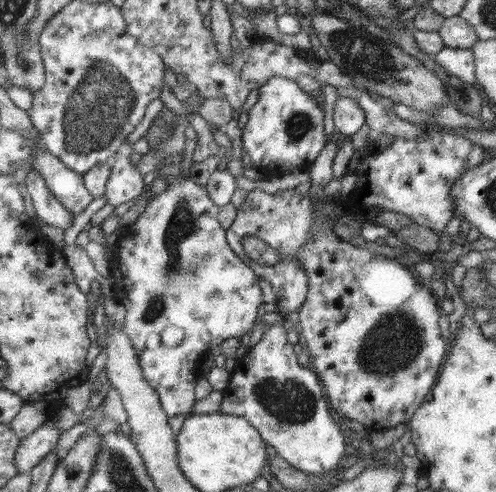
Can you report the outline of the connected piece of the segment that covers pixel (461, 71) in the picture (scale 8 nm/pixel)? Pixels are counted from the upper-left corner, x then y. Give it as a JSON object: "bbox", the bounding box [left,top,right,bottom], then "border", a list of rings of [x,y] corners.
{"bbox":[435,48,476,84],"border":[[[444,48],[435,55],[436,63],[464,82],[476,84],[475,59],[471,48]]]}

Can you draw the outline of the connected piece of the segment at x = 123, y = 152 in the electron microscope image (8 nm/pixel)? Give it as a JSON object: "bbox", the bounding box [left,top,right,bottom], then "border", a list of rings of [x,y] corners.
{"bbox":[106,142,143,206],"border":[[[130,142],[119,147],[115,160],[110,164],[110,176],[106,182],[106,204],[118,206],[142,194],[143,173],[132,166],[130,156],[134,150]]]}

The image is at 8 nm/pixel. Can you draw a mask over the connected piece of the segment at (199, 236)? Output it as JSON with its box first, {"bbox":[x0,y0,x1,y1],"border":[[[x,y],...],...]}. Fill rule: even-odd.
{"bbox":[109,152,264,417],"border":[[[181,152],[177,156],[168,157],[162,160],[162,162],[159,163],[159,166],[156,167],[159,173],[158,177],[168,180],[169,184],[164,192],[155,196],[147,204],[144,212],[138,217],[138,219],[131,226],[128,226],[129,229],[132,229],[130,237],[120,242],[120,246],[118,246],[118,258],[109,263],[109,269],[113,276],[112,281],[114,298],[120,302],[124,308],[126,308],[123,330],[128,335],[128,338],[130,338],[131,344],[136,351],[138,363],[141,366],[146,382],[148,382],[148,384],[154,389],[154,392],[156,392],[159,396],[162,408],[169,417],[176,416],[176,414],[184,414],[189,416],[189,414],[192,412],[192,407],[196,402],[195,386],[201,375],[202,365],[205,358],[207,358],[208,353],[212,350],[216,351],[218,346],[224,342],[224,339],[239,339],[242,335],[250,331],[254,326],[254,322],[256,322],[256,318],[258,318],[258,306],[264,303],[263,293],[261,292],[259,278],[256,276],[256,273],[254,270],[252,270],[252,268],[246,266],[246,264],[244,264],[244,262],[242,262],[242,260],[236,256],[236,253],[234,253],[234,251],[230,248],[230,245],[228,245],[226,231],[218,222],[217,216],[218,212],[220,212],[219,206],[214,204],[214,201],[209,197],[206,187],[201,187],[199,184],[196,184],[194,180],[190,180],[190,178],[186,178],[186,176],[183,178],[183,176],[180,174],[181,171],[179,165],[183,160],[183,155],[184,152]],[[170,325],[180,328],[180,330],[186,334],[180,346],[170,348],[160,345],[154,349],[146,347],[146,340],[148,340],[148,336],[153,333],[160,333],[162,330],[164,330],[164,328]]]}

